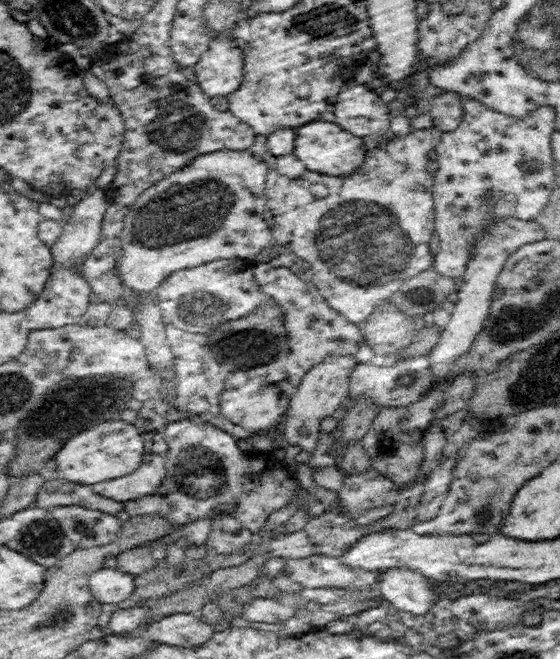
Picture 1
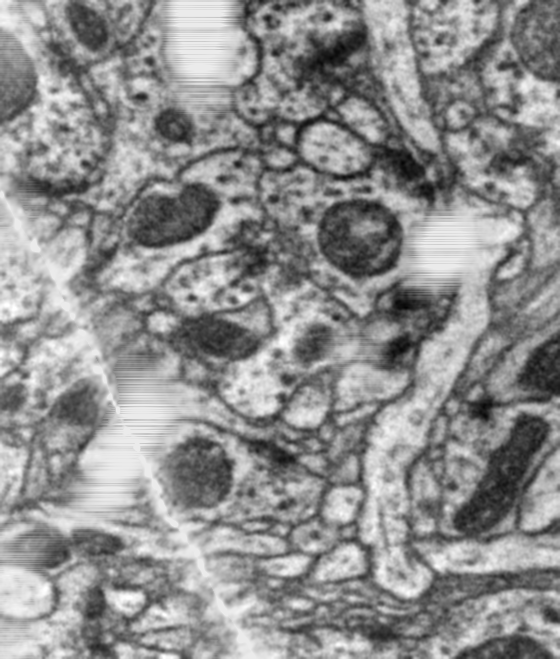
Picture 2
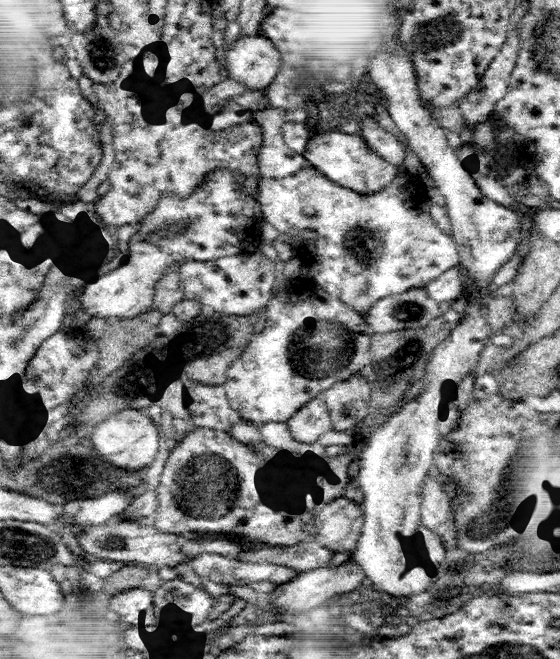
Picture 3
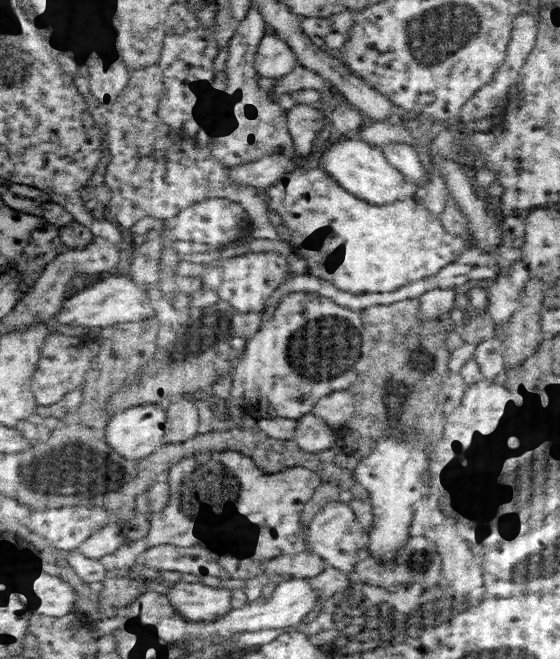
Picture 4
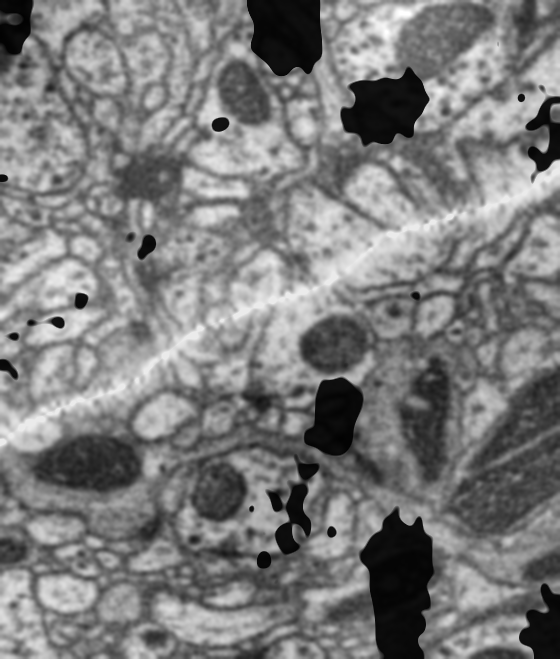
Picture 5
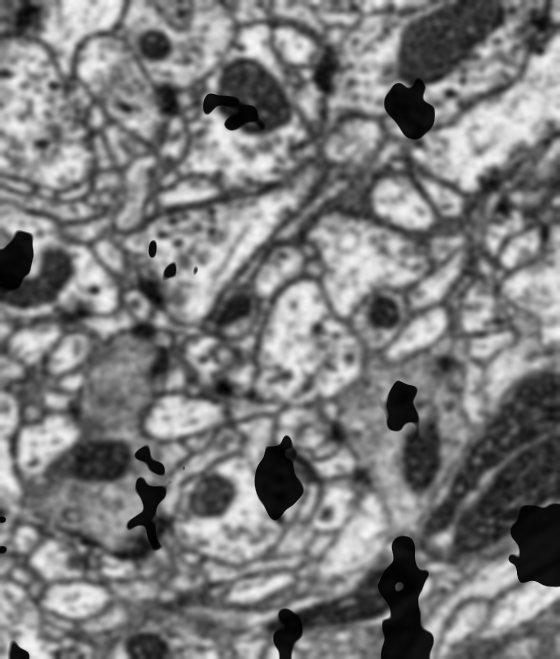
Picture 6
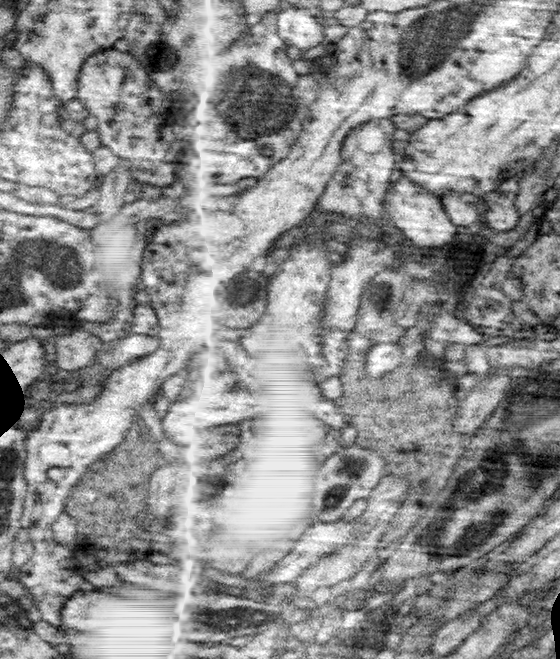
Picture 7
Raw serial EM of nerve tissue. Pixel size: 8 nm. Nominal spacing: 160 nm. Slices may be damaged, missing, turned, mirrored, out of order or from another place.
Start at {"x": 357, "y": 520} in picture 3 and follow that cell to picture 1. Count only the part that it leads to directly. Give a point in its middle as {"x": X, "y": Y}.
{"x": 362, "y": 490}

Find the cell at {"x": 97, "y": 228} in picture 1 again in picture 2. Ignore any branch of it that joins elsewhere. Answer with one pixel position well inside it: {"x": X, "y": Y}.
{"x": 65, "y": 259}

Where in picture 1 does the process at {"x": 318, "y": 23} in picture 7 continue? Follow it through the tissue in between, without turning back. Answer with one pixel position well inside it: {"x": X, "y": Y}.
{"x": 218, "y": 72}

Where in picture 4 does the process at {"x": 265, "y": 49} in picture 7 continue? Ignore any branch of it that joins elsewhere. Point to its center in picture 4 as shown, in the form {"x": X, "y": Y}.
{"x": 249, "y": 125}

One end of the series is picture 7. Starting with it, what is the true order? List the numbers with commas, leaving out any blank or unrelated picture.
7, 6, 5, 4, 3, 2, 1

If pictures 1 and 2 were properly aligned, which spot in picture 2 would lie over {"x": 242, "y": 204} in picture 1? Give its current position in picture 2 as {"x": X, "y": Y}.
{"x": 238, "y": 198}

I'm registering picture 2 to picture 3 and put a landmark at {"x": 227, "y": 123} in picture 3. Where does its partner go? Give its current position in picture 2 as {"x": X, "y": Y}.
{"x": 223, "y": 117}

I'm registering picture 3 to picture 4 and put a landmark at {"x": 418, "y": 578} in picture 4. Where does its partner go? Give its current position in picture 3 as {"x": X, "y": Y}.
{"x": 418, "y": 578}

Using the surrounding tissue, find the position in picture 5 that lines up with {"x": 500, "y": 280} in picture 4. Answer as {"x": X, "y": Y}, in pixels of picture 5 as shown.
{"x": 508, "y": 276}

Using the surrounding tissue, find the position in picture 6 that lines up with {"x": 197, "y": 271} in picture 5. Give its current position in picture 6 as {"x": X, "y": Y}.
{"x": 205, "y": 267}

